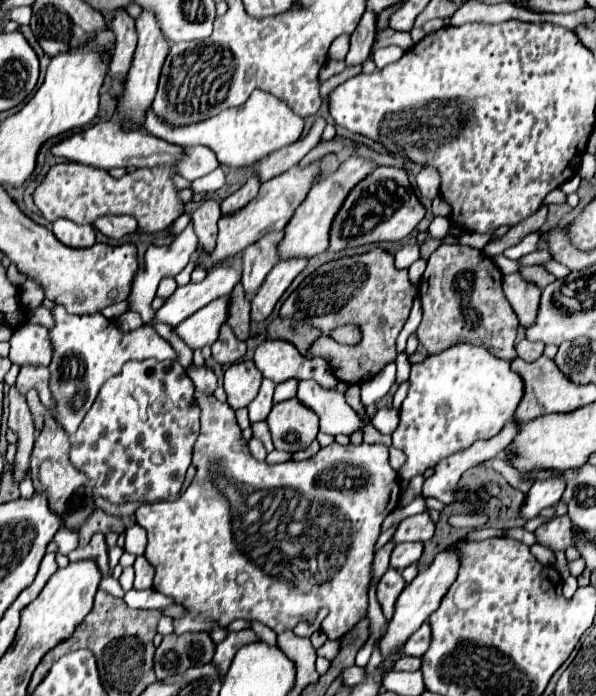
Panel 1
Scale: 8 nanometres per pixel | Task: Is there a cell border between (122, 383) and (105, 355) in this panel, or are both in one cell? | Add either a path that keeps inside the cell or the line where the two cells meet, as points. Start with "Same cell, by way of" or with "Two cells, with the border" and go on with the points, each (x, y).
Two cells, with the border (91, 408), (104, 383), (110, 377), (120, 373), (125, 362), (133, 360), (143, 361), (144, 359), (153, 358)

